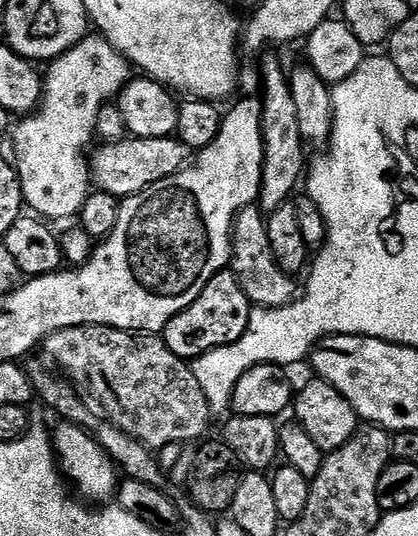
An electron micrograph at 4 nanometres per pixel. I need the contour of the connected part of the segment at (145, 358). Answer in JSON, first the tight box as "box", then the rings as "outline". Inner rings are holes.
{"box":[43,324,211,450],"outline":[[[88,324],[51,334],[43,342],[44,348],[46,358],[54,364],[50,365],[58,373],[68,377],[78,389],[89,388],[90,394],[109,411],[111,423],[145,448],[158,450],[180,440],[200,441],[200,436],[209,428],[211,413],[207,394],[203,394],[203,386],[199,386],[199,378],[195,378],[192,367],[186,361],[171,354],[160,335],[124,332],[111,326]]]}

